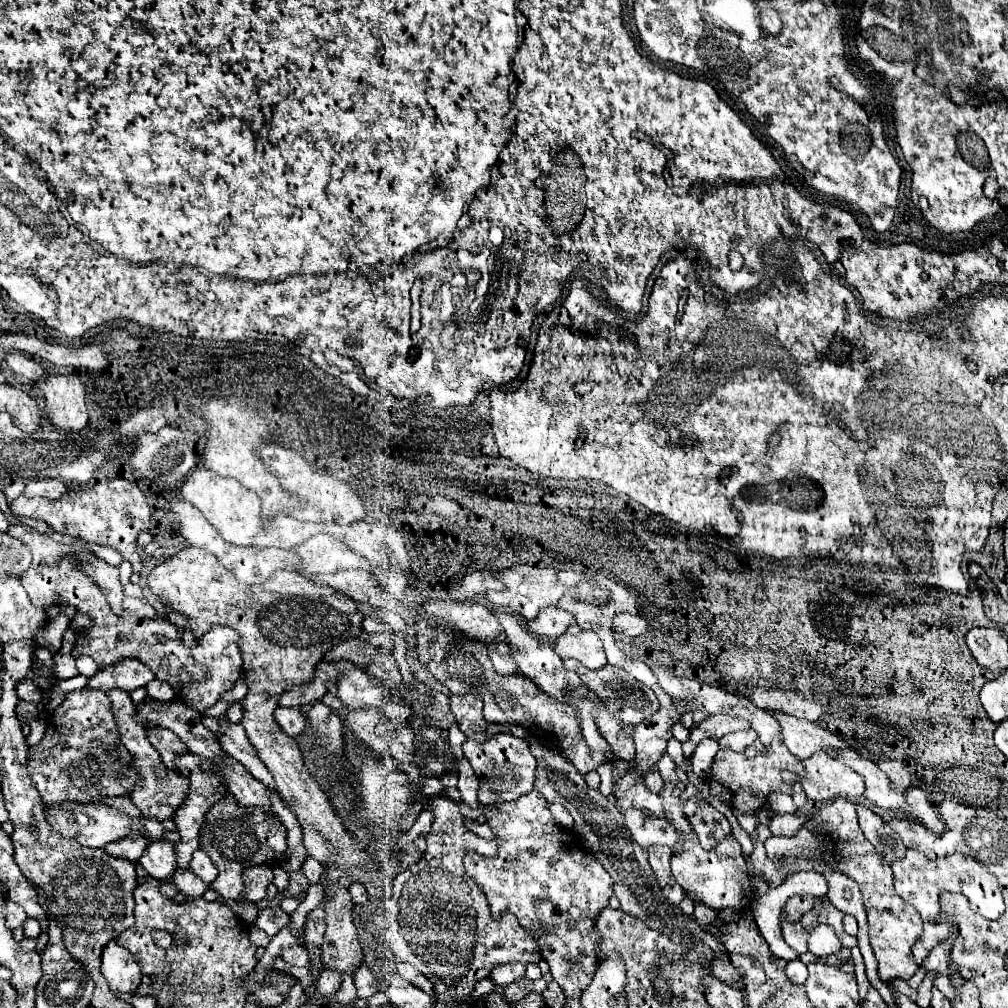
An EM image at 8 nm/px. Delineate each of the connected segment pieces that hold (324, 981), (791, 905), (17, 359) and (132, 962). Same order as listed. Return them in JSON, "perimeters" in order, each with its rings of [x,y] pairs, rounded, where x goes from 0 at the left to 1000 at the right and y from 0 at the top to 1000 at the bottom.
{"perimeters":[[[[329,961],[329,963],[319,963],[317,969],[315,969],[315,983],[317,983],[319,989],[325,991],[325,989],[329,989],[329,987],[335,983],[337,975],[339,975],[337,963],[333,963],[333,961]]],[[[788,888],[780,894],[778,898],[778,906],[780,906],[780,914],[782,916],[790,916],[794,914],[800,906],[806,904],[810,890],[808,888]]],[[[8,350],[8,352],[6,352],[6,358],[8,358],[8,364],[10,364],[14,370],[30,376],[32,380],[36,380],[36,378],[40,378],[42,374],[46,374],[46,368],[44,368],[34,356],[30,356],[30,354],[26,354],[26,352]]],[[[109,934],[103,939],[99,965],[105,969],[109,983],[115,987],[133,987],[141,973],[141,961],[135,949],[115,934]]]]}

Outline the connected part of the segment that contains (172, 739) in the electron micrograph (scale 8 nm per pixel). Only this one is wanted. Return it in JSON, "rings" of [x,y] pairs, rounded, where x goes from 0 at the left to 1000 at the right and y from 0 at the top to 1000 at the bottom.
{"rings":[[[159,721],[147,723],[147,735],[159,747],[159,751],[167,763],[171,763],[175,749],[181,749],[187,745],[183,741],[183,737],[179,737],[179,733],[175,729],[171,729],[171,725],[167,725],[167,723],[159,723]]]}

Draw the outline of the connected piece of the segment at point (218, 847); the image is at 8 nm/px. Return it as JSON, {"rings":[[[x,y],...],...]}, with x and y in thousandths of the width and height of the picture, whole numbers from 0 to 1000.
{"rings":[[[222,787],[222,791],[208,801],[198,820],[198,842],[206,846],[206,850],[218,864],[208,882],[212,882],[222,892],[232,892],[232,894],[240,892],[242,888],[240,864],[244,860],[260,856],[282,854],[282,844],[286,840],[284,828],[286,824],[276,811],[258,805],[258,801],[254,801],[254,805],[242,805],[228,787]]]}

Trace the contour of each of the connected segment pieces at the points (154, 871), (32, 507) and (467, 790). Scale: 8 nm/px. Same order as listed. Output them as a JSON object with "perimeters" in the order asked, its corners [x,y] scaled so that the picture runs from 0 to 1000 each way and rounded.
{"perimeters":[[[[151,834],[145,840],[145,844],[143,844],[143,848],[139,850],[137,856],[147,864],[149,870],[153,870],[157,874],[167,872],[175,862],[173,836],[169,836],[169,834],[159,834],[159,836]]],[[[113,475],[105,479],[97,479],[89,485],[73,485],[67,487],[67,491],[62,491],[58,497],[50,497],[50,493],[42,491],[26,491],[28,480],[25,487],[14,495],[8,497],[8,503],[16,511],[32,513],[32,515],[42,515],[46,517],[56,529],[71,531],[71,533],[81,533],[87,539],[95,541],[105,541],[113,543],[119,547],[119,551],[133,561],[137,559],[135,553],[135,533],[141,525],[149,523],[149,503],[145,491],[139,487],[135,479],[129,479],[125,475]]],[[[456,753],[454,755],[454,785],[456,785],[456,793],[464,799],[464,801],[468,801],[468,803],[472,803],[476,797],[474,797],[474,773],[472,773],[472,767],[468,765],[468,761],[466,761],[466,757],[464,757],[464,753]]]]}

